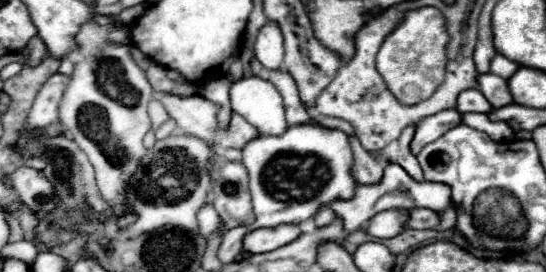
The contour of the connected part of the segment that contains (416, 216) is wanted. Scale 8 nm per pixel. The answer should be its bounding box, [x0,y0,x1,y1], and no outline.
[407,208,439,228]

